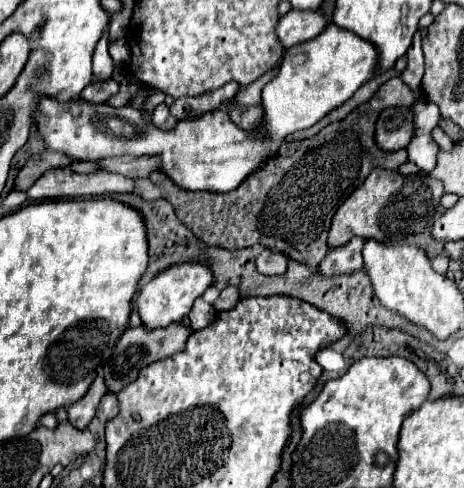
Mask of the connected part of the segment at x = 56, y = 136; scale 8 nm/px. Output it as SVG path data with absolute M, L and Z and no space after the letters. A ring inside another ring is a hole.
M329 24L329 28L317 36L317 40L287 48L277 76L263 86L263 116L261 124L253 132L239 128L229 118L229 114L219 108L199 114L195 120L187 118L169 132L161 132L153 122L143 120L141 112L131 106L95 106L85 100L59 104L49 98L39 102L33 122L37 124L49 150L63 152L71 158L101 160L123 154L157 156L159 170L167 174L179 188L193 192L231 192L245 180L245 176L253 174L273 156L277 156L279 146L289 134L311 128L331 110L345 104L367 80L373 78L375 64L377 50L371 44L349 30ZM125 124L133 126L129 134L123 130Z

